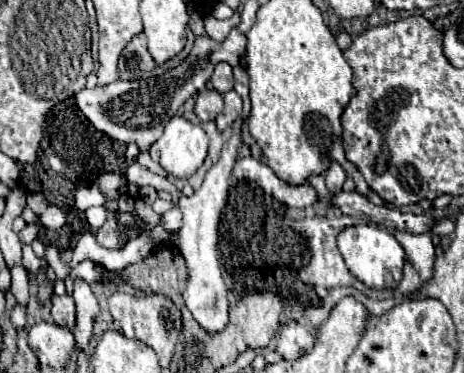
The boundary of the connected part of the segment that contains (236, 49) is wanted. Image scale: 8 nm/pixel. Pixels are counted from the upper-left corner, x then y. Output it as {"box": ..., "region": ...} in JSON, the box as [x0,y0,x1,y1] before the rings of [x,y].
{"box":[73,27,247,151],"region":[[[237,27],[229,33],[229,37],[223,43],[217,43],[209,37],[197,37],[193,51],[183,61],[183,65],[167,71],[161,79],[149,77],[149,79],[141,79],[133,83],[119,79],[111,85],[81,89],[73,95],[73,101],[97,131],[109,135],[117,143],[125,143],[125,145],[135,143],[139,151],[149,151],[149,147],[159,139],[159,135],[163,133],[163,127],[177,113],[177,109],[189,97],[199,93],[205,87],[205,83],[211,79],[213,75],[211,65],[217,65],[221,61],[231,63],[231,67],[239,65],[239,59],[245,53],[245,45],[247,45],[247,37],[239,33]]]}

